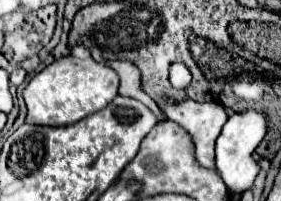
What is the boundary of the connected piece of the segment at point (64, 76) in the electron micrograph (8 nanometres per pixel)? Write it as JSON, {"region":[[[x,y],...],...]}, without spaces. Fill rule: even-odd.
{"region":[[[63,56],[35,74],[27,88],[23,90],[23,100],[27,104],[27,122],[41,126],[65,126],[99,112],[115,96],[119,88],[119,78],[113,68],[107,68],[93,58],[79,60],[75,56]]]}

